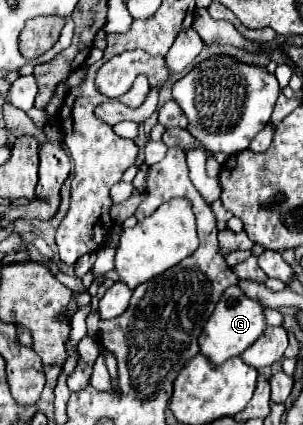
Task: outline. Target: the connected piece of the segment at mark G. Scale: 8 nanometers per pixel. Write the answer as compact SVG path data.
M231 285L229 289L225 289L221 299L217 301L217 309L213 311L213 315L205 323L205 329L199 337L201 353L211 357L211 361L217 365L233 355L241 355L265 331L265 327L267 327L265 311L267 311L267 305L263 305L259 299L247 297L239 285Z

